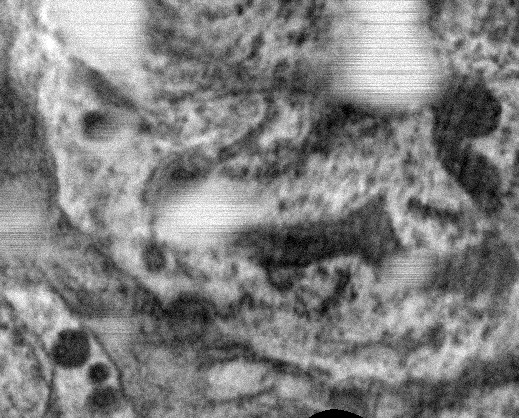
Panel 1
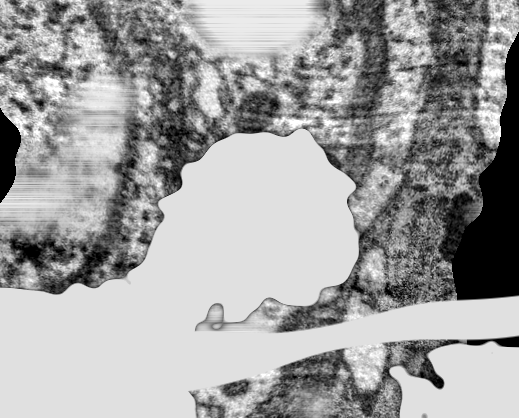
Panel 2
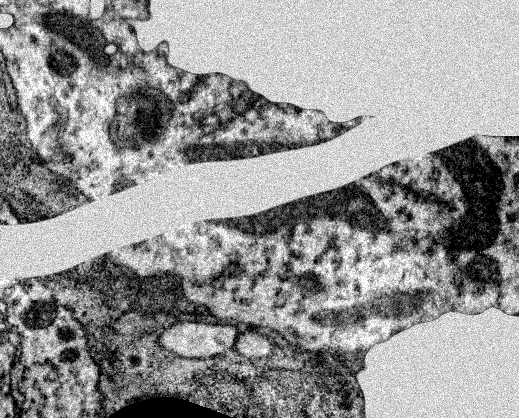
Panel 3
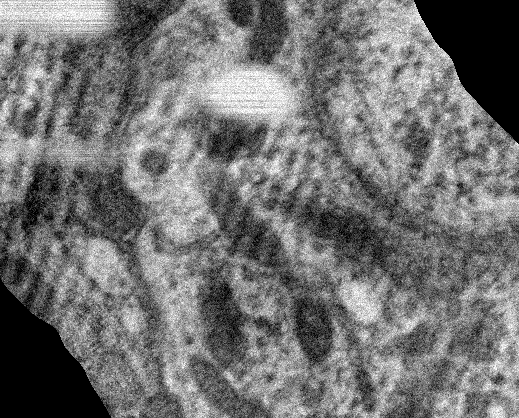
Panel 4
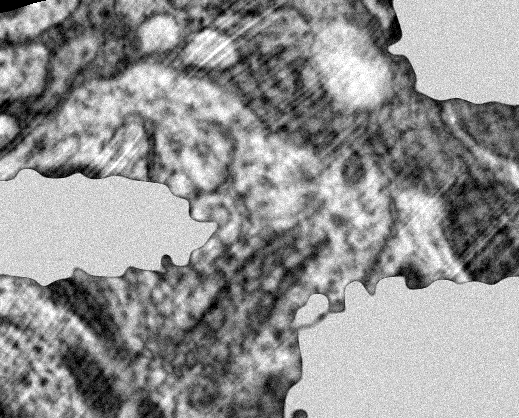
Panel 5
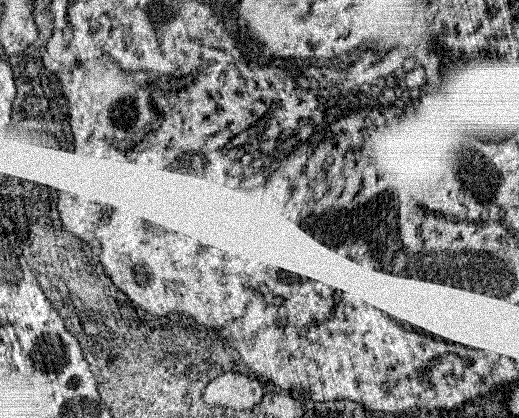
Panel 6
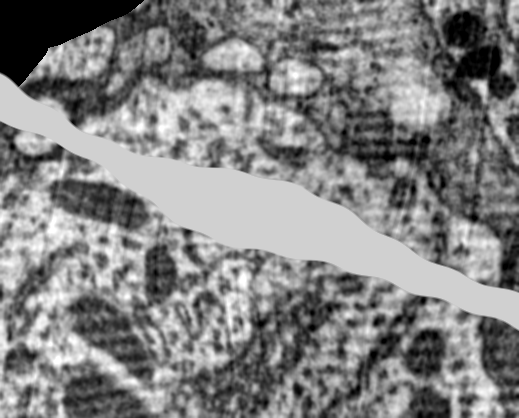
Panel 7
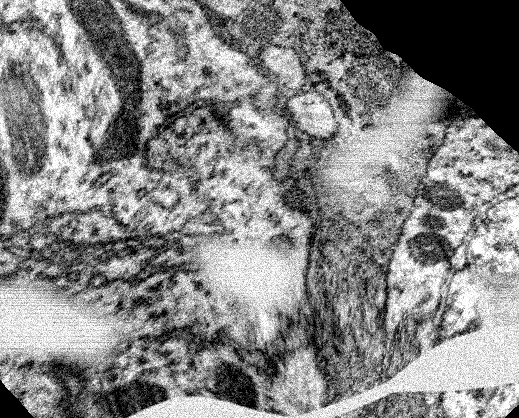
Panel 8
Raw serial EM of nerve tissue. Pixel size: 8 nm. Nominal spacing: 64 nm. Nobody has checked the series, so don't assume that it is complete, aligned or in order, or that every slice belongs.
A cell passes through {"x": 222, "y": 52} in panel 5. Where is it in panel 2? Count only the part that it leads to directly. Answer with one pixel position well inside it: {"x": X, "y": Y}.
{"x": 366, "y": 352}

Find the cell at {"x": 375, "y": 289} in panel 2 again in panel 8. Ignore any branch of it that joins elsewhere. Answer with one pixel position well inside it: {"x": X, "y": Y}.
{"x": 282, "y": 61}

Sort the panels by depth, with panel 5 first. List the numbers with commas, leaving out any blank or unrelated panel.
5, 7, 8, 6, 1, 3, 4, 2

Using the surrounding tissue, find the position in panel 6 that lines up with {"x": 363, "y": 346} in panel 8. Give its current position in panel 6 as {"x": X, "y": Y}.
{"x": 56, "y": 267}

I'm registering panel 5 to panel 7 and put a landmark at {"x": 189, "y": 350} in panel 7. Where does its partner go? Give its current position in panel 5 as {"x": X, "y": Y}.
{"x": 144, "y": 312}

